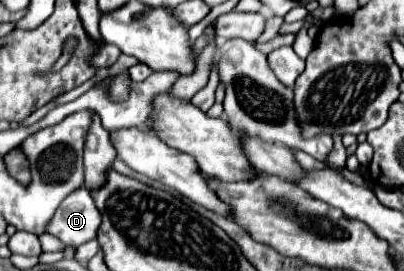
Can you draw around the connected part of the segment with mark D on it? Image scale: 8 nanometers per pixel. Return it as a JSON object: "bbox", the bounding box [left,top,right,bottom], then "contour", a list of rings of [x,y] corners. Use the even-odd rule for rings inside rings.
{"bbox":[46,188,102,246],"contour":[[[80,188],[62,202],[46,232],[58,236],[64,244],[80,246],[96,238],[100,222],[102,216],[92,200],[92,194],[86,188]]]}

